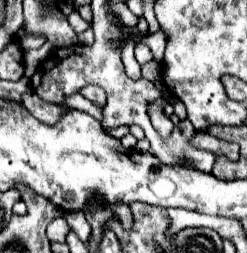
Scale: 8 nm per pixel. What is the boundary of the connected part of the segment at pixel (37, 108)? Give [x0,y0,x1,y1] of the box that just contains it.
[21,90,70,124]

